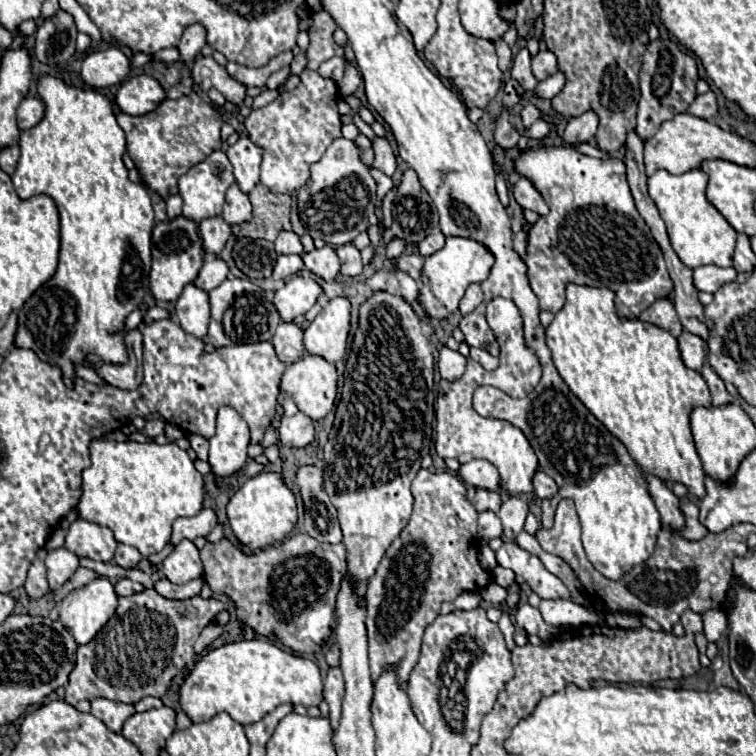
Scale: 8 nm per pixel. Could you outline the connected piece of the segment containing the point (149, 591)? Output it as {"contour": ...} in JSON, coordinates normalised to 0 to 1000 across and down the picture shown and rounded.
{"contour":[[[192,778],[184,786],[173,786],[168,791],[157,791],[155,810],[149,820],[144,820],[134,836],[112,854],[102,857],[102,873],[99,884],[91,892],[91,907],[86,910],[89,921],[99,926],[126,926],[126,923],[144,923],[165,931],[179,931],[192,921],[216,921],[226,899],[239,892],[255,873],[255,852],[263,844],[266,833],[276,825],[284,823],[287,812],[298,807],[300,799],[287,794],[287,791],[247,791],[247,794],[224,794],[208,786],[202,778]]]}

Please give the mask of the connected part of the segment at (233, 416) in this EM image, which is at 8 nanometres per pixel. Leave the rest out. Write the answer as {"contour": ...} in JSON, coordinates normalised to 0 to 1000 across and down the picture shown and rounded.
{"contour":[[[295,537],[287,550],[287,571],[276,587],[276,616],[287,643],[292,643],[292,635],[316,624],[327,611],[329,566],[324,556],[308,540]]]}

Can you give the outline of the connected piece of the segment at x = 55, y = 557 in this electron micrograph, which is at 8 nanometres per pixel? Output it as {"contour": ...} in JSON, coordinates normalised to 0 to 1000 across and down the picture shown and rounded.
{"contour":[[[75,725],[62,733],[60,749],[62,749],[65,778],[78,780],[78,775],[83,775],[83,770],[89,770],[94,759],[99,759],[99,754],[104,751],[104,738],[86,725]]]}

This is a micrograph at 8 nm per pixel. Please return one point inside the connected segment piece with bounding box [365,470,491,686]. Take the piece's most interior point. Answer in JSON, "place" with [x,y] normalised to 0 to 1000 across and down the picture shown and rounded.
{"place":[574,739]}

